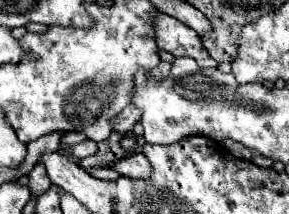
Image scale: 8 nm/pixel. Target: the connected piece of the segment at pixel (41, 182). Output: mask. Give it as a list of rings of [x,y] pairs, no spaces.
[[[35,164],[35,168],[29,172],[29,190],[33,196],[41,196],[41,192],[47,192],[51,186],[51,180],[45,172],[43,164]]]

